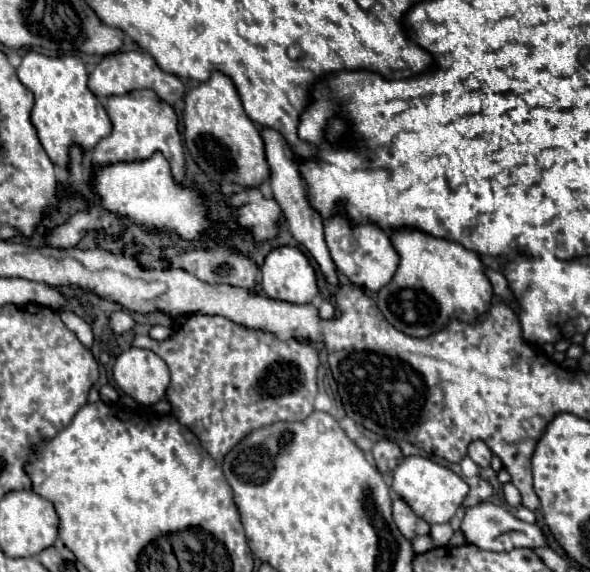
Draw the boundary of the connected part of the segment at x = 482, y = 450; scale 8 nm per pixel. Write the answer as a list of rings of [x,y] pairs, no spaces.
[[[473,441],[473,443],[469,445],[467,455],[469,455],[479,467],[489,467],[489,465],[491,465],[491,457],[493,457],[491,449],[489,449],[483,441]]]

